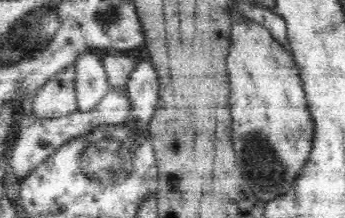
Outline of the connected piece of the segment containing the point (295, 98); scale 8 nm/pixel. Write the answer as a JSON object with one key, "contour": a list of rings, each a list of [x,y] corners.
{"contour":[[[252,21],[234,22],[229,36],[226,66],[231,110],[231,141],[238,170],[261,201],[284,196],[307,163],[313,143],[315,121],[309,111],[302,79],[294,57],[267,28]]]}

